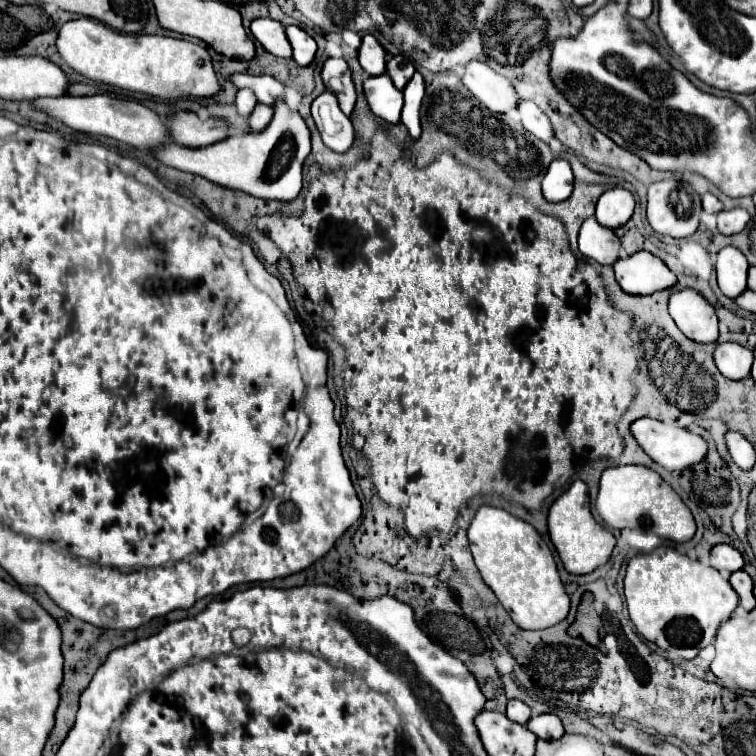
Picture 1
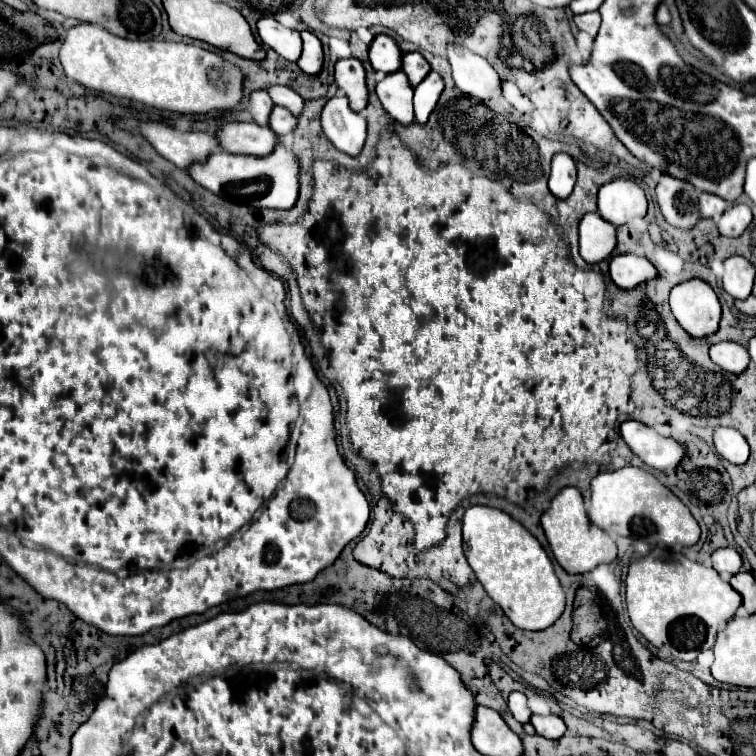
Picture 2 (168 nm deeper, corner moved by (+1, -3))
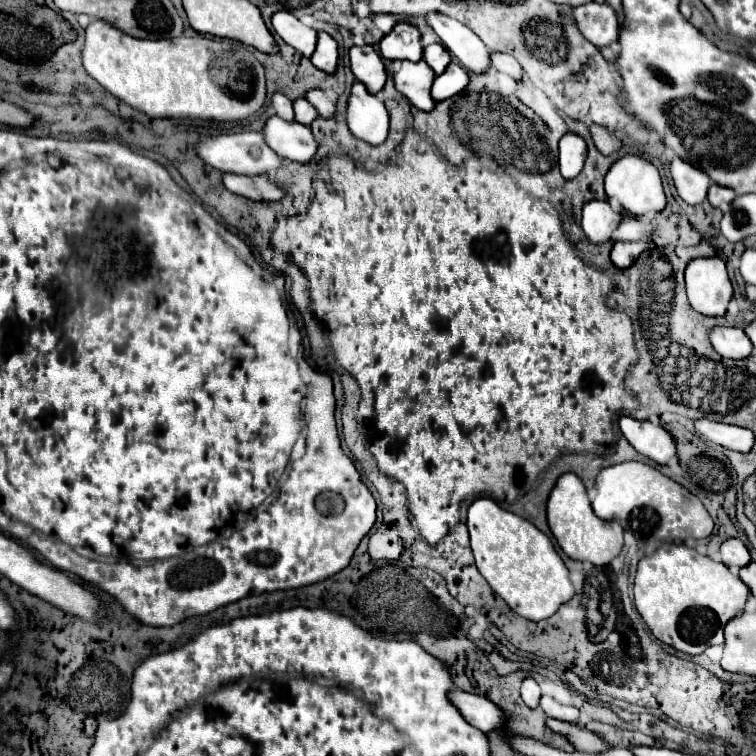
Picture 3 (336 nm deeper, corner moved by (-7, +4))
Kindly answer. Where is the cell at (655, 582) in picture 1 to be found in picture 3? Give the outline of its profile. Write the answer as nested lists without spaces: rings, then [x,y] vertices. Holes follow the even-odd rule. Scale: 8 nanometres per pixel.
[[[662,543],[652,555],[638,561],[634,581],[636,609],[652,635],[676,651],[700,655],[712,645],[724,643],[726,623],[744,611],[748,587],[732,575],[724,563],[716,563],[696,549]]]

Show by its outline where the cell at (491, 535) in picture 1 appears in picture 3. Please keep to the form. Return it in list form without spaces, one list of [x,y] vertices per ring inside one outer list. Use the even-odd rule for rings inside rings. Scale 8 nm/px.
[[[480,497],[468,507],[470,547],[478,571],[514,613],[530,621],[552,617],[562,603],[572,599],[570,571],[552,541],[530,521],[504,511],[490,497]]]

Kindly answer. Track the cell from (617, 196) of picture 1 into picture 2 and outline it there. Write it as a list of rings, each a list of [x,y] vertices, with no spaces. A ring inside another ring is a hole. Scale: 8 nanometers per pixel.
[[[616,178],[598,192],[598,214],[614,226],[628,224],[632,218],[646,214],[648,200],[644,190],[628,178]]]

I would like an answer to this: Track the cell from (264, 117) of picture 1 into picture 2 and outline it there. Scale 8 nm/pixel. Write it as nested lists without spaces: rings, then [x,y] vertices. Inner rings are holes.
[[[274,106],[272,108],[272,118],[268,120],[268,126],[274,134],[288,136],[296,126],[296,118],[288,110],[284,110],[282,106]]]

